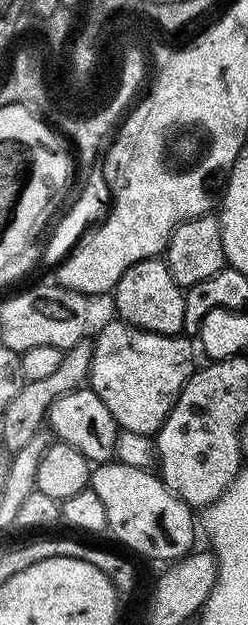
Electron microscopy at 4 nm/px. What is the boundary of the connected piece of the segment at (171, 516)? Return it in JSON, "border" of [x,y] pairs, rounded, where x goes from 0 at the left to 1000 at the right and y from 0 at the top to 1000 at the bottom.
{"border":[[[395,742],[367,757],[367,781],[415,798],[415,811],[431,811],[435,851],[460,853],[512,877],[633,898],[698,901],[750,890],[782,877],[782,816],[726,802],[629,755],[597,757],[552,744],[472,742]]]}

